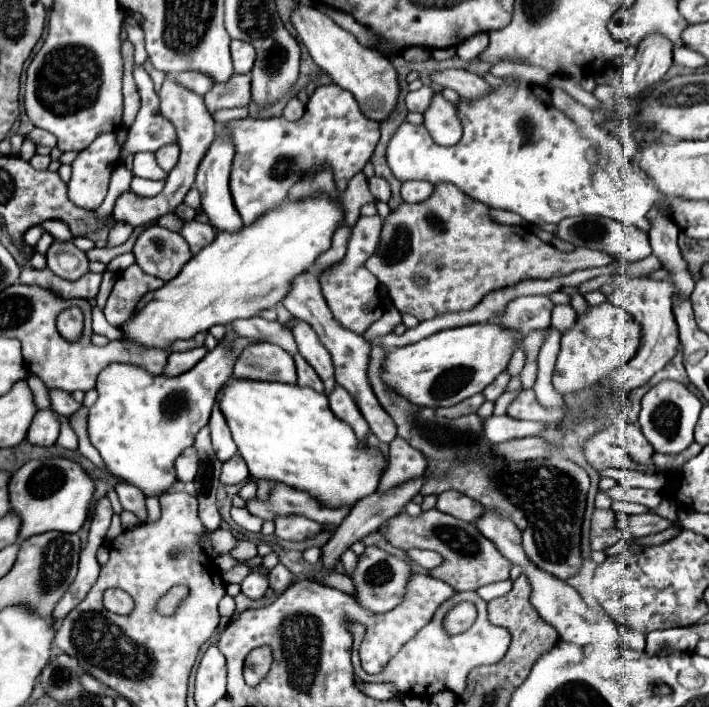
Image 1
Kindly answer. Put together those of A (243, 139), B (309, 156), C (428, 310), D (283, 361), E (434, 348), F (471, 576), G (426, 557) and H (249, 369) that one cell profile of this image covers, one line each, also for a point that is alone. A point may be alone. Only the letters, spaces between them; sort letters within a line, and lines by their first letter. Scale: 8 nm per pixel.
A B
C
D H
E
F
G

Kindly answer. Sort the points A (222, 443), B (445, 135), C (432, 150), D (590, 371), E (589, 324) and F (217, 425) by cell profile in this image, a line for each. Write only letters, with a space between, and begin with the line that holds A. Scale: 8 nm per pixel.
A F
B
C
D E

